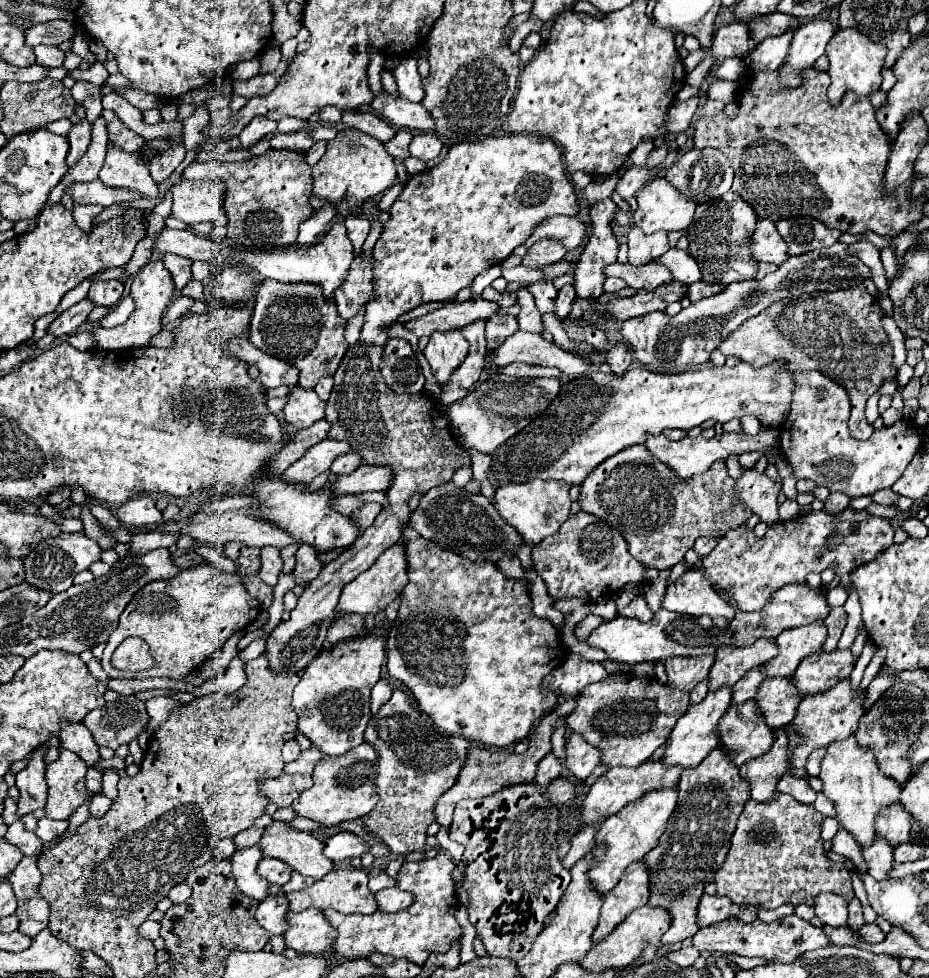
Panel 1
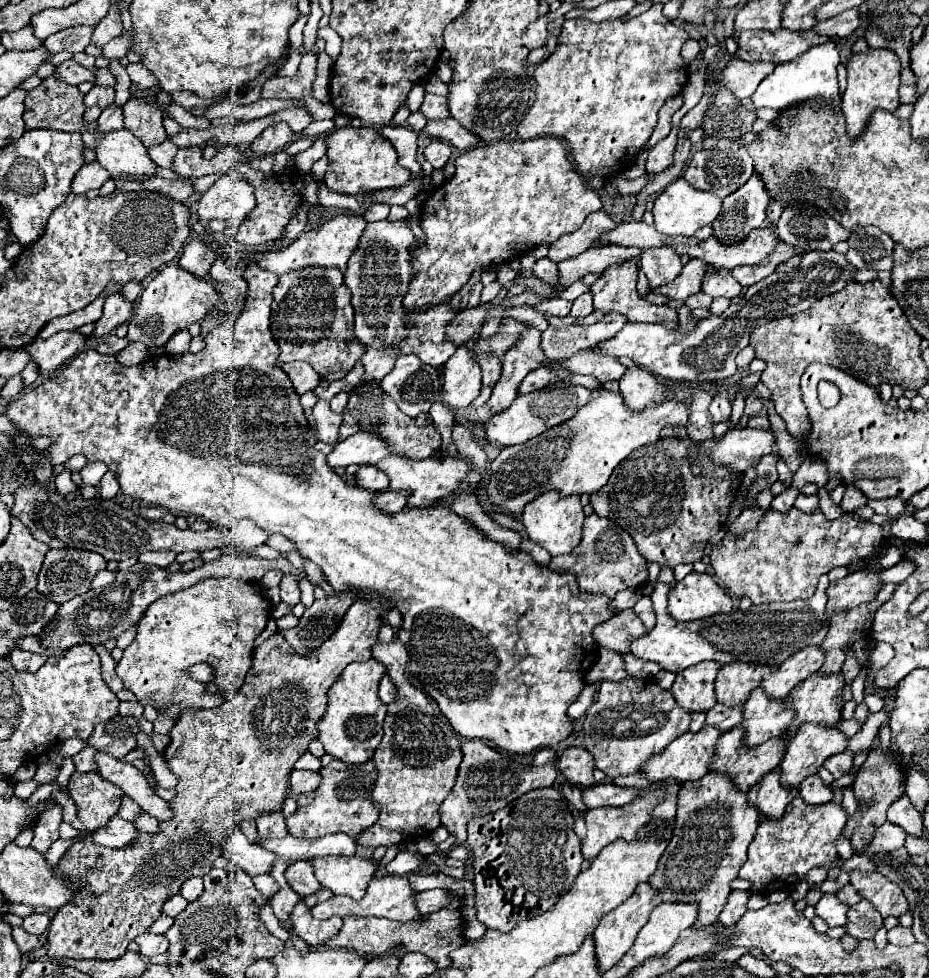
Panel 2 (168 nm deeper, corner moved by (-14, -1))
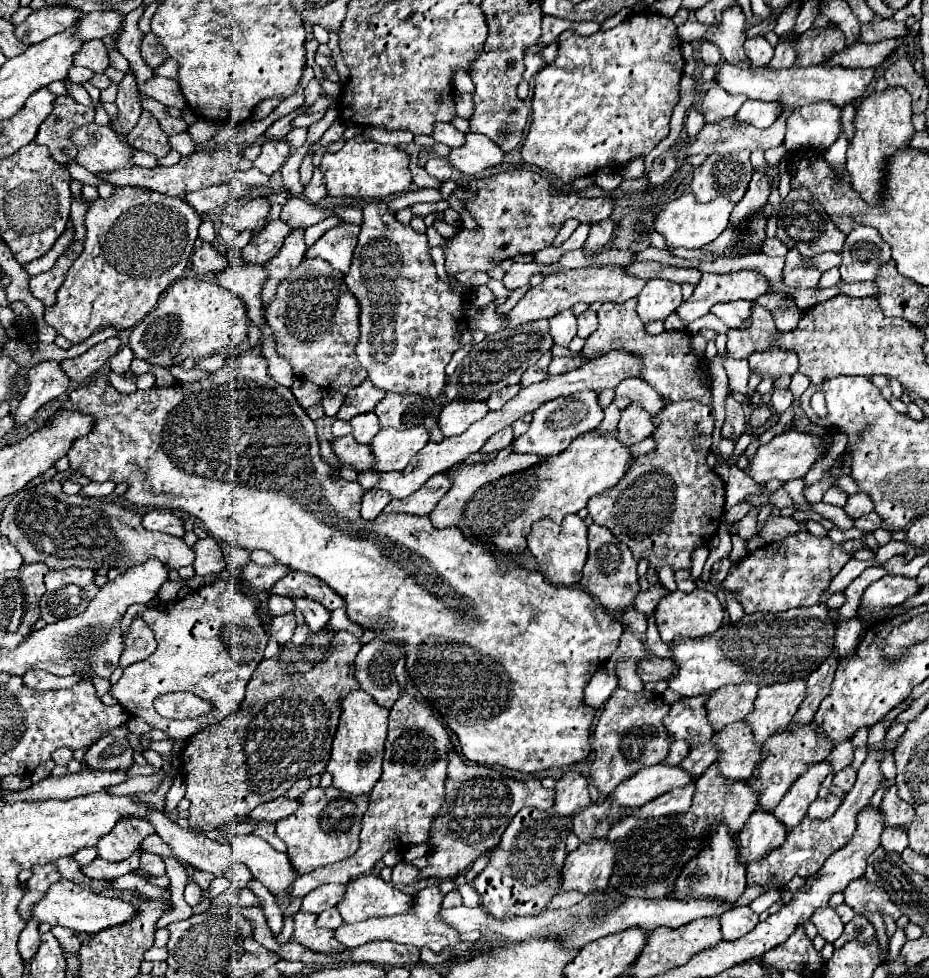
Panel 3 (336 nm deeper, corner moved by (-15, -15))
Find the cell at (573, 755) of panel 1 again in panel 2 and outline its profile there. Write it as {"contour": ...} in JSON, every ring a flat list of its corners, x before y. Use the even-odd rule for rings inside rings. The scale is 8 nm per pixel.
{"contour":[[566,748,556,762,558,772,566,782,574,786,592,786,594,784,594,756,584,748]]}

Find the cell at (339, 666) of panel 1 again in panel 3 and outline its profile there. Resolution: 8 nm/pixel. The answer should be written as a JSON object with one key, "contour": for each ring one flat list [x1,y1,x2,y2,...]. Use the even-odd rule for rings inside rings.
{"contour":[[361,688,349,692,341,702,339,726,335,732,327,772,333,776,333,786,351,794,369,794,381,776,383,746,387,740,389,710,375,704,375,700]]}

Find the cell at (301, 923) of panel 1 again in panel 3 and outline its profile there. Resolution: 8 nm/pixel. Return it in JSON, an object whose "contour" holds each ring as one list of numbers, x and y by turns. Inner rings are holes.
{"contour":[[297,912,293,916,295,922,295,932,293,938,303,944,309,950,323,952,323,954,339,954,345,950,345,944,337,942,333,936,333,930,327,928,317,928,315,926,317,914,307,914,307,912]]}

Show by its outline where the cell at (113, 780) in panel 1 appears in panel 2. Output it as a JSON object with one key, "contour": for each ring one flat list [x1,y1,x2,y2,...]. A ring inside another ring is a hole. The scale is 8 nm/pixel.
{"contour":[[142,812,142,816,138,816,138,820,134,822,134,826,142,832,148,832,148,834,158,834,160,828,158,828,158,820,154,820,150,814]]}

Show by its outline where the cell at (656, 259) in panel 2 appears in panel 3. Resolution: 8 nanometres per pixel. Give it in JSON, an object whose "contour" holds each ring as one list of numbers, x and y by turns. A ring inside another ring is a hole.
{"contour":[[651,278,645,282,641,294,639,294,639,304,637,304,637,314,641,322,649,320,665,320,675,308,681,304,681,286,671,280,663,278]]}

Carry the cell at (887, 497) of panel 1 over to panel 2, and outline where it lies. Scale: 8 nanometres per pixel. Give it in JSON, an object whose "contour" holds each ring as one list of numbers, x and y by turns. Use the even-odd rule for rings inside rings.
{"contour":[[884,498,884,500,868,500,868,506,876,512,876,514,884,514,884,516,900,516,906,508,906,502,902,502,900,498]]}

